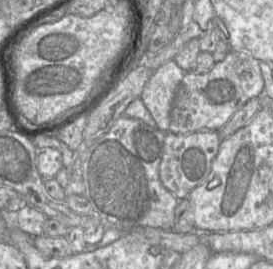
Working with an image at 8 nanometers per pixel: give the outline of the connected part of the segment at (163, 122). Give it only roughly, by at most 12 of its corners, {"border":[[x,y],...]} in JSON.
{"border":[[174,60],[153,72],[140,96],[158,129],[168,132],[184,74]]}

